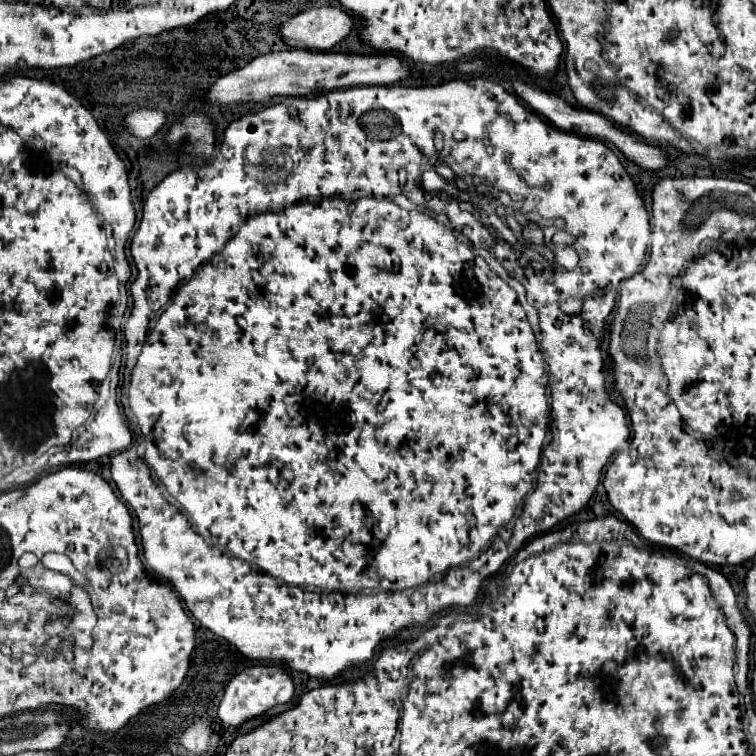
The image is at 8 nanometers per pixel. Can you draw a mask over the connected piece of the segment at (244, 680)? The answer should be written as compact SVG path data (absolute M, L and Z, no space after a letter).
M254 665L246 667L242 673L238 673L226 687L222 703L218 707L218 717L224 725L240 727L250 719L256 719L264 715L268 709L276 705L284 705L294 695L294 683L292 677L284 671L280 665Z

